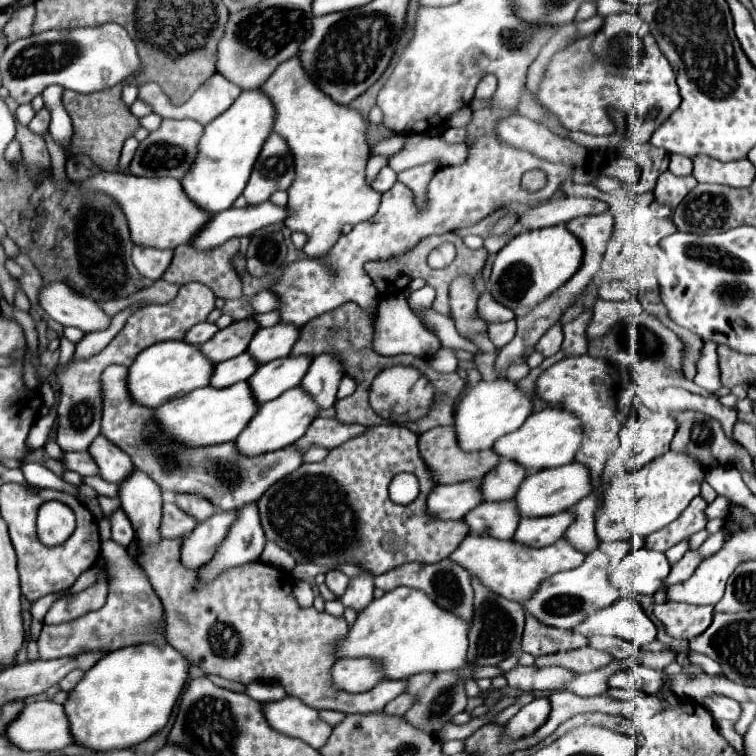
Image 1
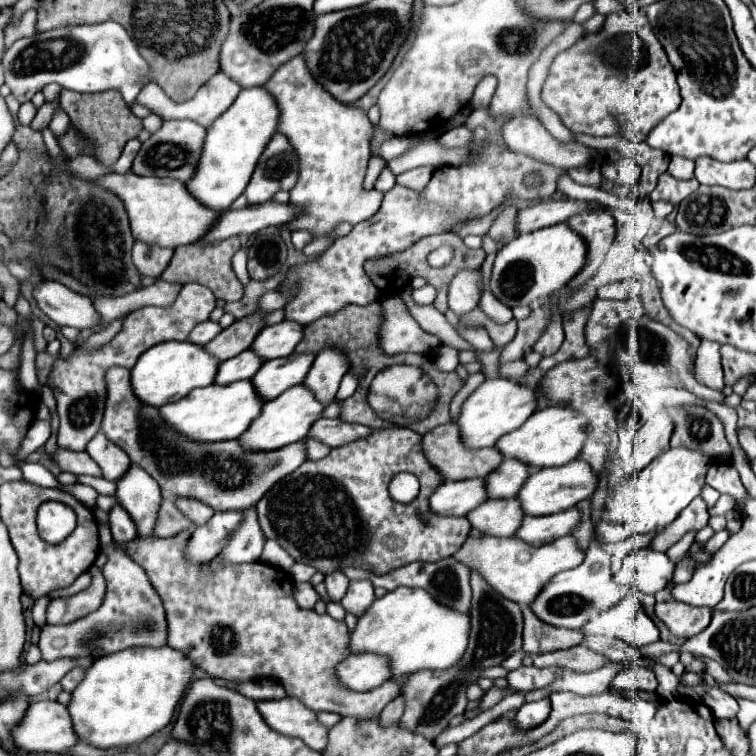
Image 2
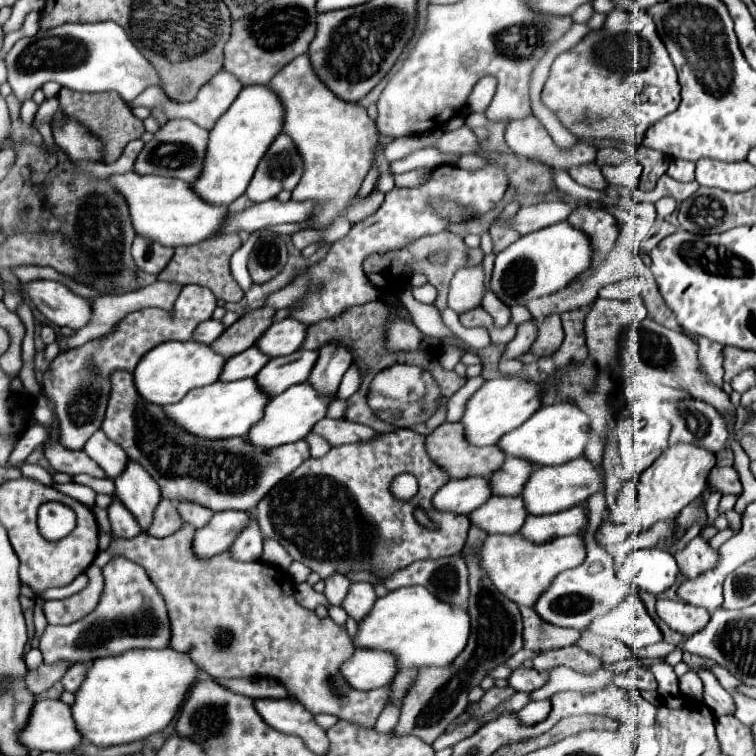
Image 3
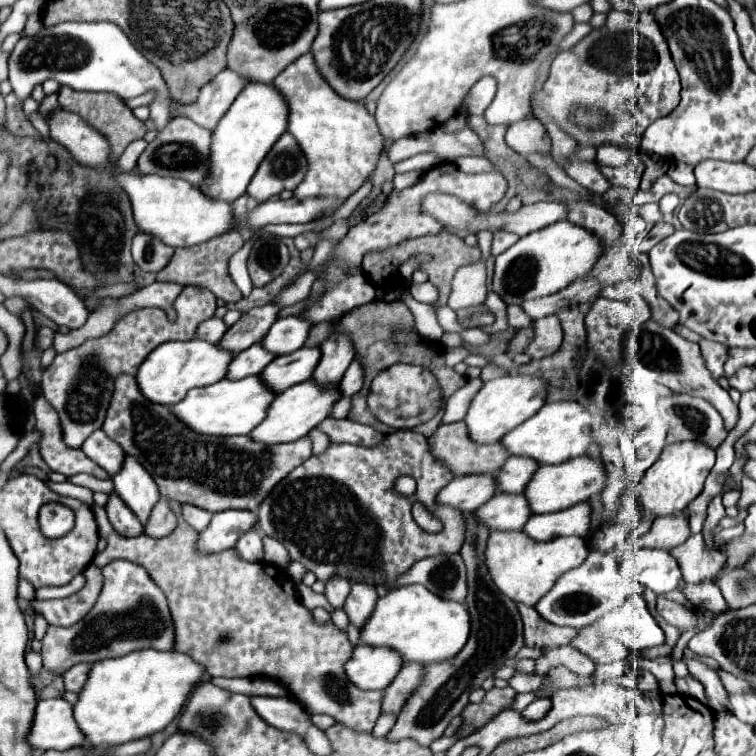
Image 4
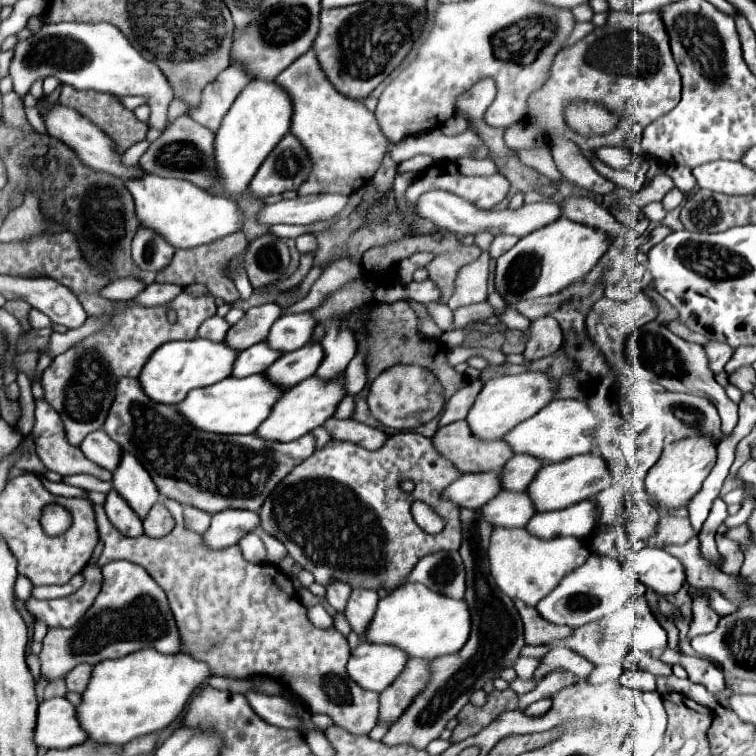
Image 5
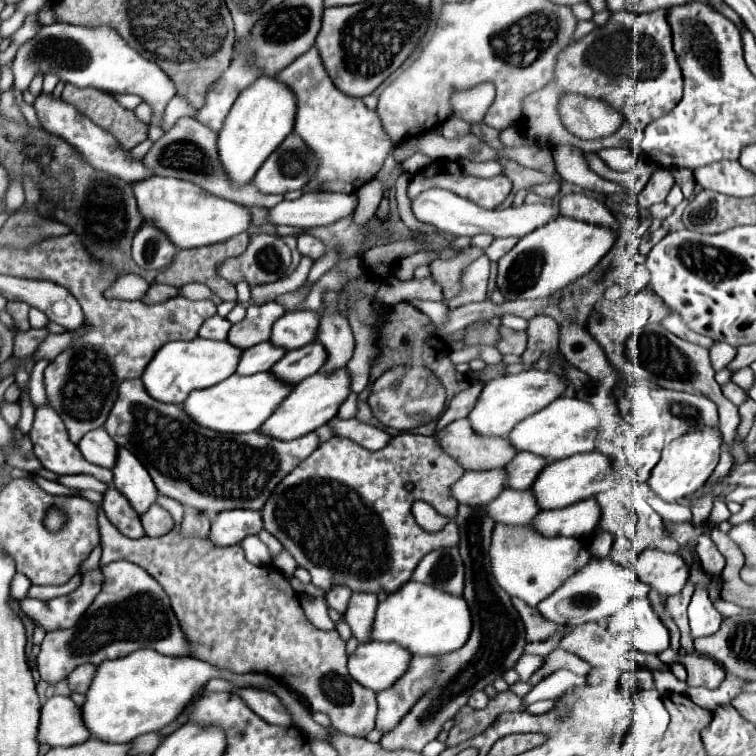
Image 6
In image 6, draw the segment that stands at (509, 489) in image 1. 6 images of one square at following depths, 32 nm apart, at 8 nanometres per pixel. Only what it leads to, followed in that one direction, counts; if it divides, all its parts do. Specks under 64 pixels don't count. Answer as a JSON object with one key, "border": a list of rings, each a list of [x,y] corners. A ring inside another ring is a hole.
{"border":[[[520,452],[506,468],[508,468],[508,486],[516,490],[528,490],[542,468],[548,464],[544,456],[532,452]]]}

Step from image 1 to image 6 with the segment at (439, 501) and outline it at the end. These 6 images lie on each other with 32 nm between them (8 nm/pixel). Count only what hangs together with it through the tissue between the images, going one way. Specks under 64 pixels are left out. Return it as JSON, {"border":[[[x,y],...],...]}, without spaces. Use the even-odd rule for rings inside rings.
{"border":[[[506,468],[466,472],[452,486],[452,494],[462,504],[488,504],[506,488],[506,482],[508,482]]]}

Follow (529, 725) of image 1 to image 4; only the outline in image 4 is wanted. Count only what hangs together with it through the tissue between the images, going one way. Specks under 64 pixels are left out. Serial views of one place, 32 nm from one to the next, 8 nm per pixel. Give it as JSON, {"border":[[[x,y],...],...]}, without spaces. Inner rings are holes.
{"border":[[[540,698],[540,700],[532,702],[526,710],[522,710],[522,716],[524,716],[526,720],[540,720],[540,718],[544,718],[544,716],[548,714],[550,708],[552,708],[550,698]]]}

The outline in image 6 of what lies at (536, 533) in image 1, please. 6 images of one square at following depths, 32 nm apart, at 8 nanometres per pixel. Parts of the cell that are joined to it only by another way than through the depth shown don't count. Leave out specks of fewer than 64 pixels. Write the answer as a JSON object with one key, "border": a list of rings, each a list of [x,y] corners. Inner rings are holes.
{"border":[[[596,498],[580,500],[566,508],[542,510],[532,526],[544,536],[574,536],[586,538],[600,522],[600,506]]]}

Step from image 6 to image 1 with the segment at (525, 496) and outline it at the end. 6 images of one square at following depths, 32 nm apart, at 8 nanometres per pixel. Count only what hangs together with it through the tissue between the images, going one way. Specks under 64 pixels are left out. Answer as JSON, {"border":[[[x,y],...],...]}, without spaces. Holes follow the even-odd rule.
{"border":[[[516,500],[482,502],[464,516],[470,532],[478,536],[492,536],[498,540],[510,540],[518,528],[520,518],[522,516],[518,514]]]}

